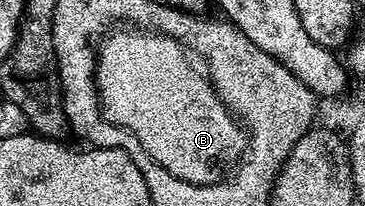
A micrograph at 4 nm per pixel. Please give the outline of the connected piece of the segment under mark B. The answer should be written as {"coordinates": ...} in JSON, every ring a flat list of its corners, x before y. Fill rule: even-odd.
{"coordinates":[[143,27,116,29,97,49,99,112,111,125,126,129,169,175,194,185,214,185,224,176,223,165,238,162,245,148,244,126,223,106,210,80,187,62,179,41]]}

